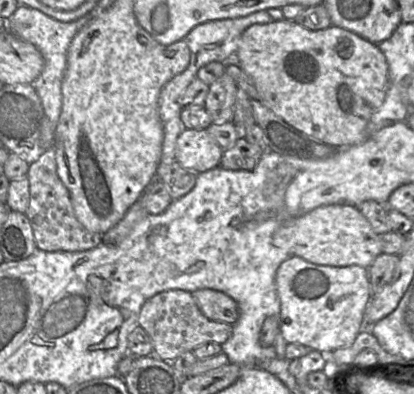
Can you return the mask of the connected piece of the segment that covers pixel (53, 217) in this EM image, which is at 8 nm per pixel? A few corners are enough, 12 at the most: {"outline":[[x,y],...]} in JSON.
{"outline":[[53,148],[29,165],[25,214],[36,248],[101,243],[76,218]]}

